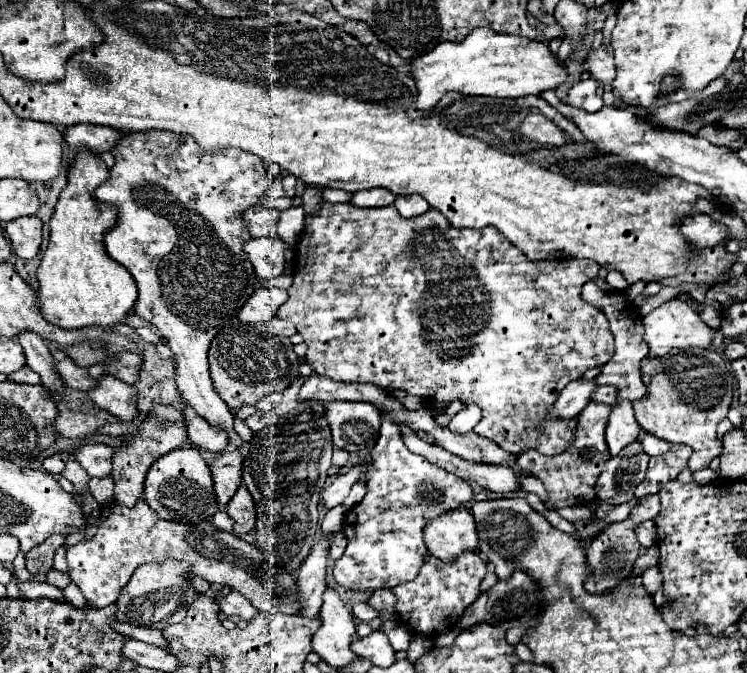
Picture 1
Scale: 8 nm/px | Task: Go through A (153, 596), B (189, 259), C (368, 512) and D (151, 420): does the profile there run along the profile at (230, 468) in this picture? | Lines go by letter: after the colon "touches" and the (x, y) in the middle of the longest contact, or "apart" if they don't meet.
A: apart
B: touches (235, 448)
C: apart
D: apart

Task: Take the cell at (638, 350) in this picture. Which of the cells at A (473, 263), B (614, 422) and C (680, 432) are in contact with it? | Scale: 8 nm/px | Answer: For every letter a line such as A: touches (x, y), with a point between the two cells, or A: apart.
A: touches (614, 343)
B: touches (625, 399)
C: touches (642, 380)

